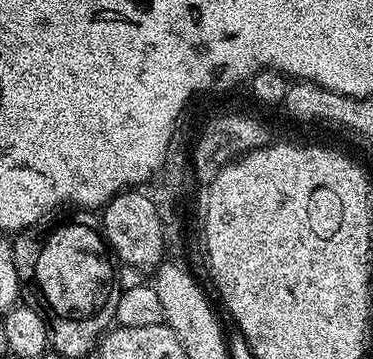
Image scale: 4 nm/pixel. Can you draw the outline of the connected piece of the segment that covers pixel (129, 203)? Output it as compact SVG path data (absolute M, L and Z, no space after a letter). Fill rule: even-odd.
M133 189L118 193L103 206L100 216L103 238L121 264L123 262L147 273L160 266L166 255L163 225L156 205L152 203L147 192Z

